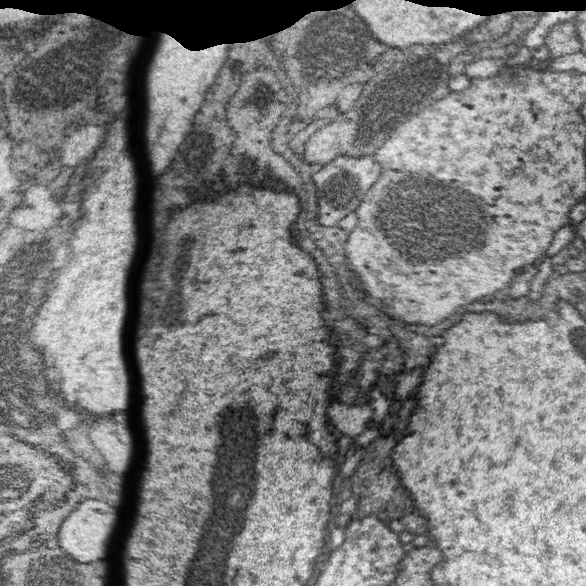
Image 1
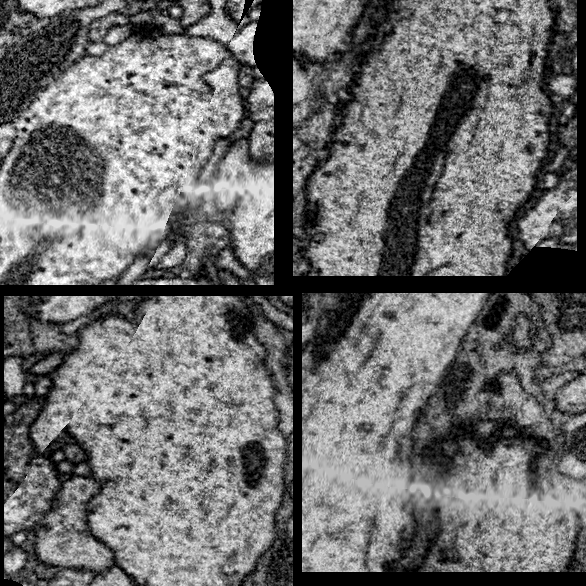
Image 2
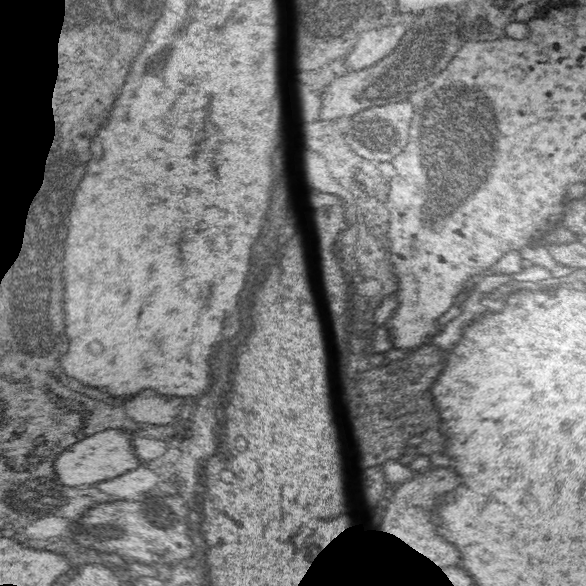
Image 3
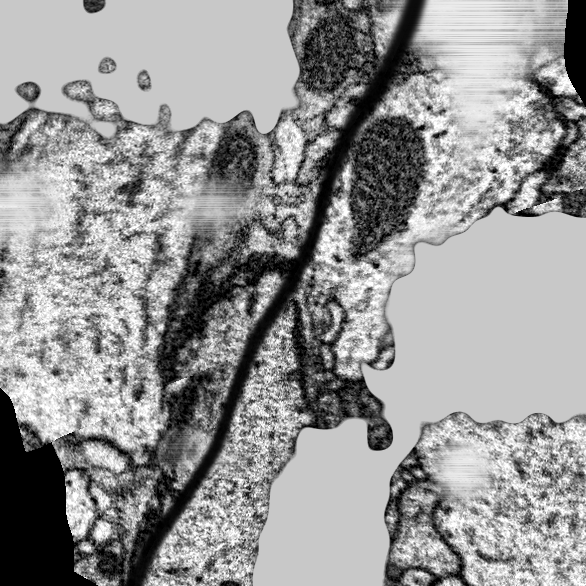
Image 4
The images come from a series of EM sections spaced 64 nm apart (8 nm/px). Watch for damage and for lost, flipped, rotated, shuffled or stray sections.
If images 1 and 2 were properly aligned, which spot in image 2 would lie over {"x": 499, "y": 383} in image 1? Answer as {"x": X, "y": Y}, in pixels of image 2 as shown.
{"x": 143, "y": 347}

